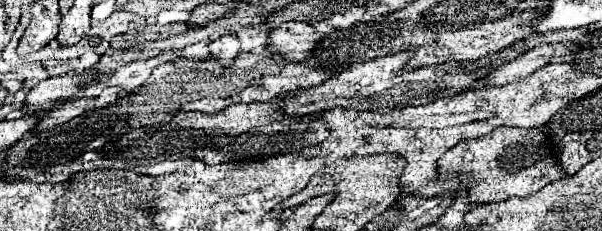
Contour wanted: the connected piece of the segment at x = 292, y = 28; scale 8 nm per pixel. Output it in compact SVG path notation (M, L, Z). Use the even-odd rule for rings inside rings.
M286 21L268 33L268 47L286 59L302 61L320 43L320 35L308 23Z

